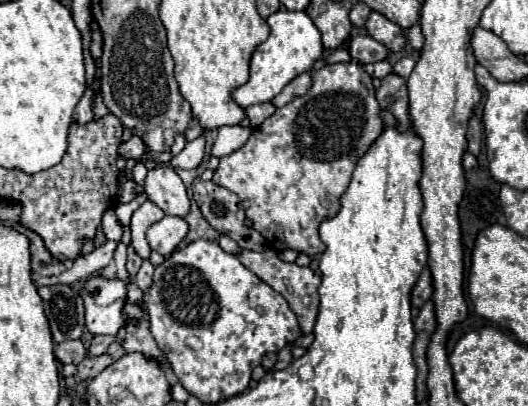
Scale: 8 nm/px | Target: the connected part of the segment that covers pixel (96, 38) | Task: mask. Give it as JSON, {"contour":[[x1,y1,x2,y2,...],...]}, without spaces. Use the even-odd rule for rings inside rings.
{"contour":[[91,22,91,34,93,34,93,42,91,42,91,56,99,58,101,56,101,32,97,28,95,22]]}

